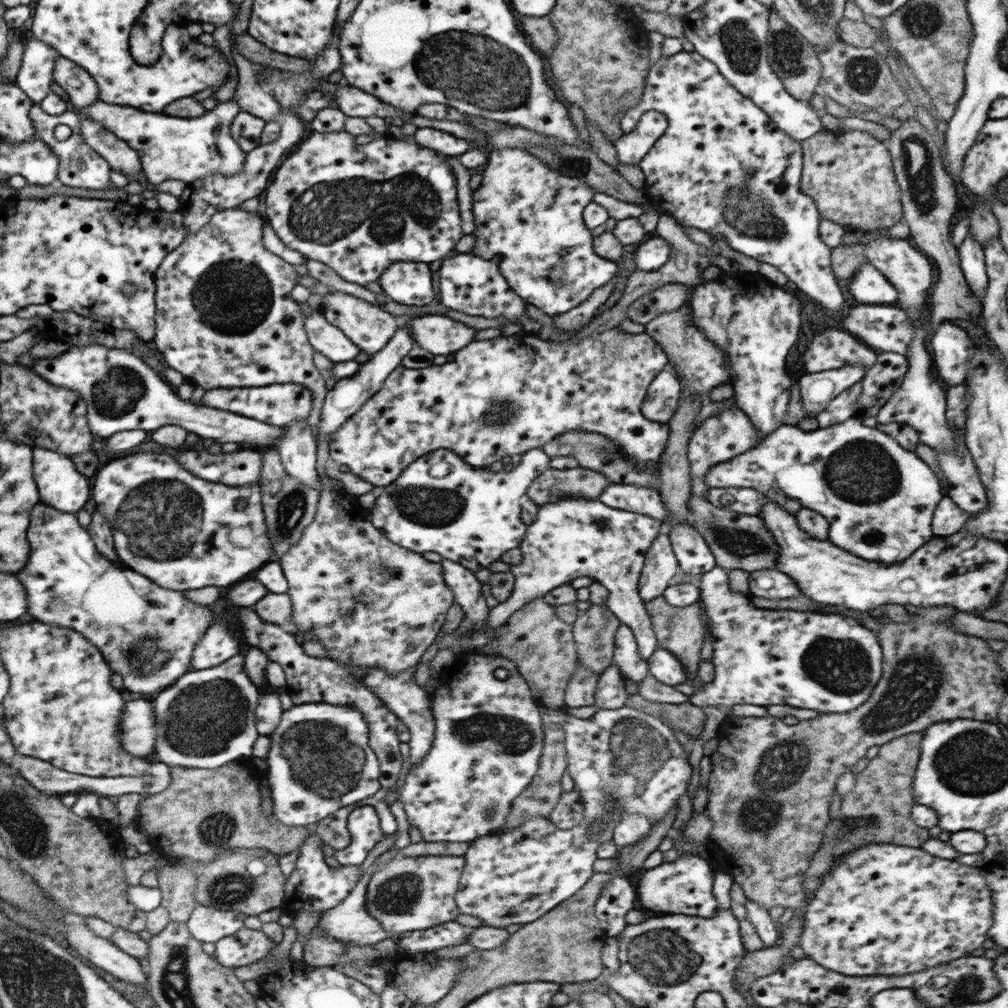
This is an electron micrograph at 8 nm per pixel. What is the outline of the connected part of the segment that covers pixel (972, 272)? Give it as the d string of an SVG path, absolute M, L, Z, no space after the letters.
M972 235L957 247L963 275L968 283L969 290L976 297L984 296L989 278L985 267L985 249Z

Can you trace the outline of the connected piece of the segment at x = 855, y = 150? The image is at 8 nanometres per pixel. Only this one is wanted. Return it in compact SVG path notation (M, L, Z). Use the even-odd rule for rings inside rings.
M826 129L801 142L803 150L802 192L814 200L822 221L834 221L844 228L854 227L864 232L877 233L881 228L890 229L903 221L901 191L885 143L867 131L832 132Z

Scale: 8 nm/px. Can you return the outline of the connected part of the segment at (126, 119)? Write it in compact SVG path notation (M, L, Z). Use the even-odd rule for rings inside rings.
M236 99L218 103L198 118L166 116L98 100L81 108L80 115L98 122L127 142L138 153L142 170L152 185L160 185L170 179L190 185L208 174L219 173L228 178L245 167L246 152L232 135L233 120L240 111Z

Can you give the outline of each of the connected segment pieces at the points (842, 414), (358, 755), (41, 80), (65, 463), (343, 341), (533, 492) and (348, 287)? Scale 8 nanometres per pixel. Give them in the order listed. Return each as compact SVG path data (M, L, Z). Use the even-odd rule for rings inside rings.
M862 383L853 384L848 390L835 396L823 411L817 412L815 418L818 428L828 428L830 425L840 424L853 416L856 402L862 394Z
M310 702L292 706L283 712L280 726L269 736L272 742L266 758L273 816L277 823L285 826L315 826L319 820L339 808L359 805L380 790L379 760L369 745L367 724L364 715L350 705Z
M27 35L24 42L26 46L21 69L14 83L32 99L34 104L38 104L51 92L50 85L54 82L54 61L60 54L49 44L44 44L31 35Z
M34 447L34 476L37 479L38 492L42 492L41 502L52 505L62 512L77 513L84 508L90 498L88 480L74 468L72 460L64 454L48 448Z
M320 310L305 316L309 343L333 363L354 361L361 350L337 326L330 324Z
M549 467L534 479L527 495L539 507L565 498L598 499L610 481L601 473L584 467L553 469Z
M307 259L306 265L309 269L309 275L312 278L316 278L319 282L330 286L334 291L346 293L373 305L377 304L376 294L374 292L368 291L362 285L347 281L333 268L326 266L323 262Z

